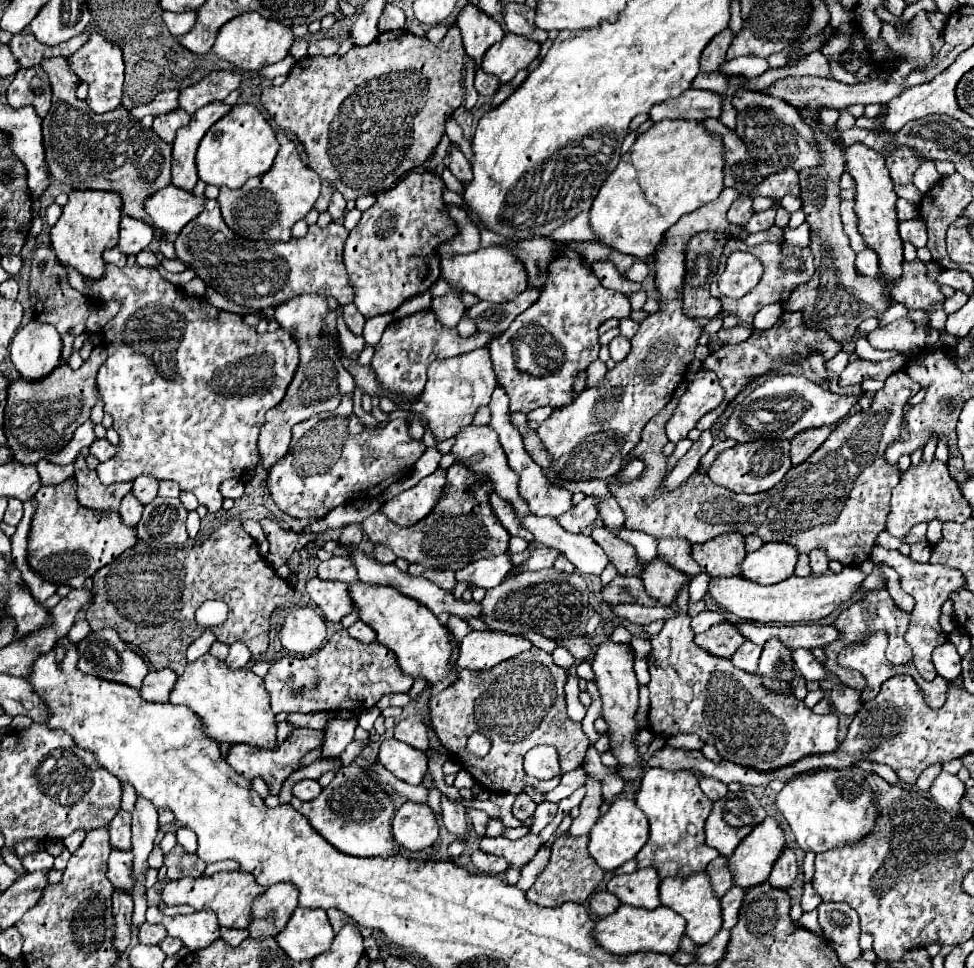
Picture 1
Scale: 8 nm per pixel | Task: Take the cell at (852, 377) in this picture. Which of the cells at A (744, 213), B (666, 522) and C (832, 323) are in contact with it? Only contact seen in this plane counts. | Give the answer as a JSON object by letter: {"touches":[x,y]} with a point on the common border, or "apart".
{"A":"apart","B":{"touches":[892,373]},"C":"apart"}

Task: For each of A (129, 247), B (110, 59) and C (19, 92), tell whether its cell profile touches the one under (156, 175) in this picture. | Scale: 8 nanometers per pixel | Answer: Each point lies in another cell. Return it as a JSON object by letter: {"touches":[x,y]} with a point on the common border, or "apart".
{"A":{"touches":[137,219]},"B":{"touches":[96,112]},"C":{"touches":[50,89]}}

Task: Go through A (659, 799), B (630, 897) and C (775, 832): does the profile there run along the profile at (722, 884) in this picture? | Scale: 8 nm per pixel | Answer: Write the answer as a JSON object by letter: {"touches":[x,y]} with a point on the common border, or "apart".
{"A":{"touches":[710,862]},"B":"apart","C":{"touches":[731,871]}}

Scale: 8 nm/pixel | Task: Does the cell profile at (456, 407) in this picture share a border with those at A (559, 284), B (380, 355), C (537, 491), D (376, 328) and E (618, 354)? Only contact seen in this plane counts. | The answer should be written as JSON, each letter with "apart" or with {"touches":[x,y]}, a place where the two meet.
{"A":{"touches":[492,365]},"B":{"touches":[447,357]},"C":{"touches":[491,394]},"D":"apart","E":"apart"}

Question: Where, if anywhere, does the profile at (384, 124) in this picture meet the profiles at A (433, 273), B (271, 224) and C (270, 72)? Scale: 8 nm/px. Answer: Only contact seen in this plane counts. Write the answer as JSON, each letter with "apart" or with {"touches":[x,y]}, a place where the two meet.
{"A":{"touches":[399,179]},"B":{"touches":[319,180]},"C":{"touches":[291,68]}}

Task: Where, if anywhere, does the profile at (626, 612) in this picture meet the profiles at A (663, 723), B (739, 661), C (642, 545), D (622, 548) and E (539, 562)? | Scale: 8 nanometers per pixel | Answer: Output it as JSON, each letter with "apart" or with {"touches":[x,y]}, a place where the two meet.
{"A":{"touches":[671,613]},"B":"apart","C":"apart","D":"apart","E":"apart"}

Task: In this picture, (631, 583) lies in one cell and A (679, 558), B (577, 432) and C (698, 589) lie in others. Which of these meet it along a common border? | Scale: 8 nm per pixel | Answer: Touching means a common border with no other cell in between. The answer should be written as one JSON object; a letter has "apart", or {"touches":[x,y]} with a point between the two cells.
{"A":"apart","B":"apart","C":"apart"}

